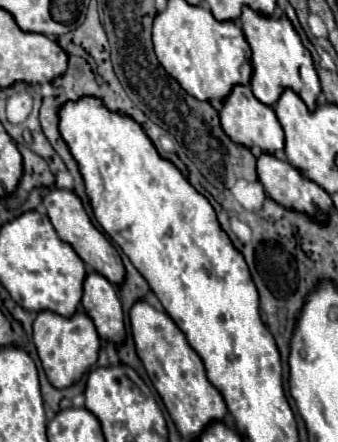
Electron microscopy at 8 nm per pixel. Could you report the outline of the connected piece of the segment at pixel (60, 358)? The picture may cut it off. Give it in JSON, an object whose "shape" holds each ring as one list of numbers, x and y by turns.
{"shape":[[47,310,37,314,33,322,33,342,37,346,43,370,57,390,75,384,97,362,101,348,95,324,91,322,89,316,85,316,85,312,77,312,73,318,63,318]]}

